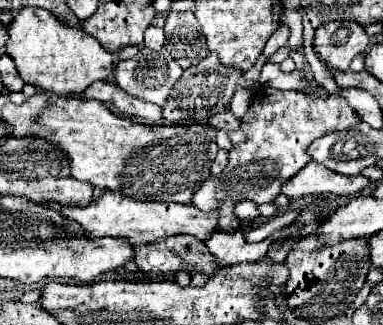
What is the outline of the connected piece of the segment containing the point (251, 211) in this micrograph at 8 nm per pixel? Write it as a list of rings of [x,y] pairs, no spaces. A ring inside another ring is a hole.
[[[242,200],[240,204],[236,204],[236,216],[238,218],[256,218],[256,216],[260,216],[260,212],[258,212],[258,206],[252,204],[250,200],[248,202]]]

